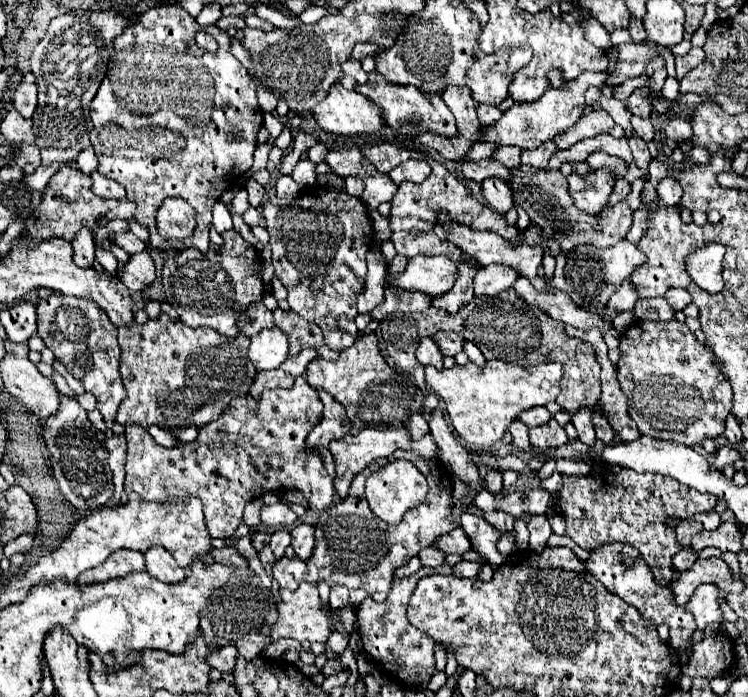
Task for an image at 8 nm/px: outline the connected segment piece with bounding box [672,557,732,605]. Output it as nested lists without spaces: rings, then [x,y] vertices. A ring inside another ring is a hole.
[[[720,557],[696,559],[694,565],[688,571],[680,573],[680,579],[672,587],[676,603],[684,605],[698,585],[702,585],[702,583],[716,583],[718,579],[732,581],[732,571]]]

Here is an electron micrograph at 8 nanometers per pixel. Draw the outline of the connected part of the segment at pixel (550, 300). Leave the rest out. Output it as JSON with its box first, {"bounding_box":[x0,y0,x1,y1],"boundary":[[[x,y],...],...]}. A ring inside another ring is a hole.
{"bounding_box":[512,277,604,329],"boundary":[[[518,277],[516,283],[512,285],[512,289],[526,303],[530,303],[532,307],[538,307],[542,313],[550,315],[556,321],[562,321],[564,325],[572,325],[572,327],[578,327],[578,329],[590,329],[590,327],[602,329],[604,327],[602,319],[596,313],[578,307],[570,299],[570,295],[564,293],[564,291],[538,293],[538,291],[534,291],[534,287],[530,287],[530,281],[524,279],[524,277]]]}

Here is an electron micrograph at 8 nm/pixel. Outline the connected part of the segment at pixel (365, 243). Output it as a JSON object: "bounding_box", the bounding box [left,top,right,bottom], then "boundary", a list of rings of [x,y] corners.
{"bounding_box":[262,191,374,351],"boundary":[[[326,191],[326,193],[324,193],[324,199],[318,199],[318,205],[320,205],[318,211],[314,211],[314,207],[312,207],[312,209],[298,209],[298,201],[296,201],[296,205],[290,205],[290,207],[280,207],[278,201],[274,201],[274,203],[262,203],[262,215],[264,215],[266,227],[268,227],[268,233],[270,233],[272,265],[274,265],[274,269],[276,269],[278,279],[282,281],[282,285],[284,285],[286,291],[288,291],[288,299],[286,299],[286,301],[290,303],[290,309],[296,311],[300,317],[304,317],[304,319],[316,323],[316,325],[322,329],[324,341],[328,343],[330,349],[334,349],[334,351],[344,351],[344,349],[352,347],[354,341],[358,339],[358,327],[356,327],[356,323],[354,323],[354,317],[358,315],[358,311],[356,311],[356,297],[358,297],[358,291],[362,291],[362,287],[364,287],[364,277],[366,277],[366,253],[368,253],[370,243],[372,243],[372,233],[374,233],[374,229],[372,229],[372,221],[370,221],[370,217],[368,217],[366,205],[364,205],[358,197],[348,195],[346,191]]]}

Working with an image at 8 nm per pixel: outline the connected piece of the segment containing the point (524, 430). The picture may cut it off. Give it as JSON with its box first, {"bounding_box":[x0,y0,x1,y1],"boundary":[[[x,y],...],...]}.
{"bounding_box":[510,419,530,451],"boundary":[[[514,419],[512,421],[510,433],[512,433],[512,441],[514,441],[514,445],[518,449],[524,449],[526,451],[526,447],[530,447],[530,443],[528,443],[528,427],[520,419]]]}

